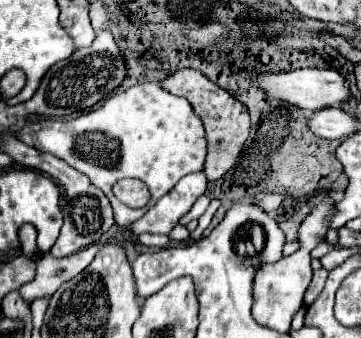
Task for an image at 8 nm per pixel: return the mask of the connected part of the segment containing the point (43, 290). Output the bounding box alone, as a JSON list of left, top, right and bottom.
[19,244,99,304]

